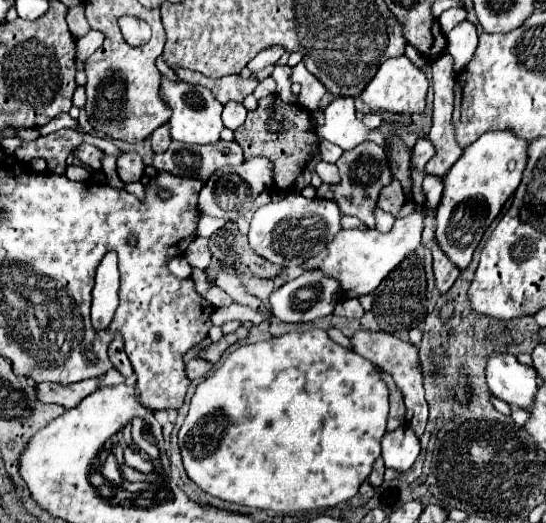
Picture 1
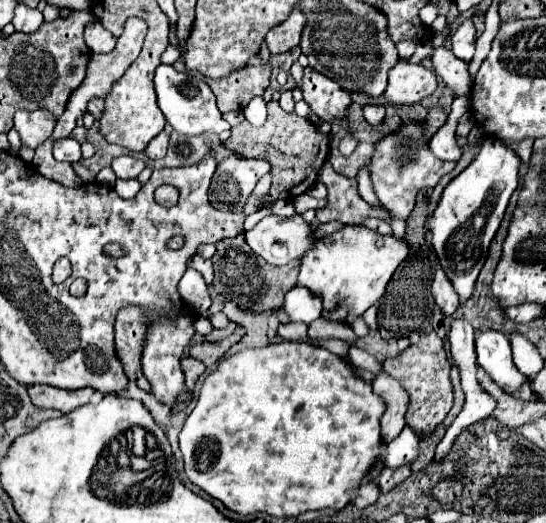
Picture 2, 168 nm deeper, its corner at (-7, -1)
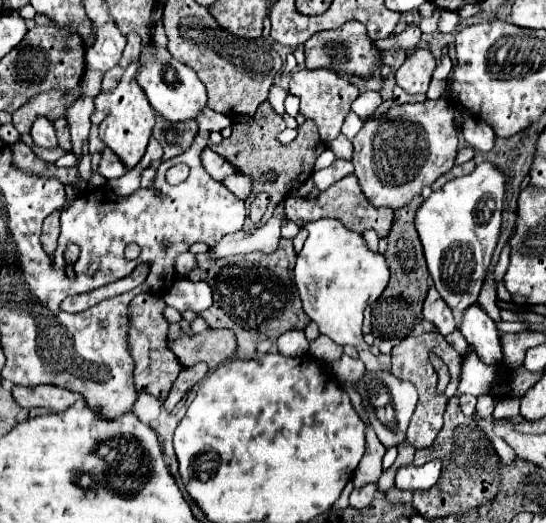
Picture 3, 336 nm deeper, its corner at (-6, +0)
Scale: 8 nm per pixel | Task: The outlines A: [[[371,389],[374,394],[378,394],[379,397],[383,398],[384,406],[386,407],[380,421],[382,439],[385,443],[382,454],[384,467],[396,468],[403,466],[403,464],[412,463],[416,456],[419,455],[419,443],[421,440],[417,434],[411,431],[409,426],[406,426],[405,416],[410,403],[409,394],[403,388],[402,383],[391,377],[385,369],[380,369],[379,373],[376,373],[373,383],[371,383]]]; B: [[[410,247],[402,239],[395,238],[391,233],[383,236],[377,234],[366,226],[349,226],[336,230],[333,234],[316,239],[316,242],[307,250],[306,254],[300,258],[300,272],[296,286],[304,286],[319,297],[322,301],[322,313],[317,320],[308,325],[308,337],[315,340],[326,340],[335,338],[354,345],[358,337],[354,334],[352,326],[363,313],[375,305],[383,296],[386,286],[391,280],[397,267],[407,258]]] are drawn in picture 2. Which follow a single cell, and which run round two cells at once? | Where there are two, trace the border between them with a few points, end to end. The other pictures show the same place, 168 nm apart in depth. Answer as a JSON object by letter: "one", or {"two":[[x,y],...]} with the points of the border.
{"A":{"two":[[406,426],[393,440],[385,444]]},"B":{"two":[[320,317],[345,323],[351,327]]}}

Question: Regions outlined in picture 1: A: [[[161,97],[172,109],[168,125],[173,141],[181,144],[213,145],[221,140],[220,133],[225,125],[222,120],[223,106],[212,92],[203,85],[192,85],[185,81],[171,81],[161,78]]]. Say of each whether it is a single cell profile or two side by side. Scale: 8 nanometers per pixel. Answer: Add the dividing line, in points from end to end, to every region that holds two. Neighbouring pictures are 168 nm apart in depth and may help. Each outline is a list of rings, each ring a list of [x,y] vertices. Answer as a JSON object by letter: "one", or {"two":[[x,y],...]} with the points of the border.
{"A":"one"}

